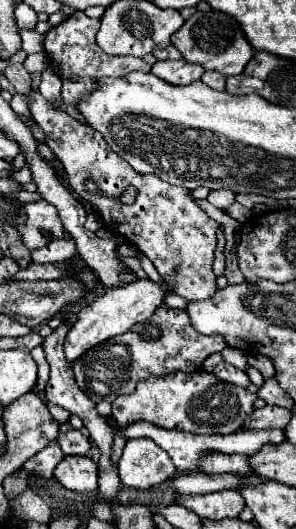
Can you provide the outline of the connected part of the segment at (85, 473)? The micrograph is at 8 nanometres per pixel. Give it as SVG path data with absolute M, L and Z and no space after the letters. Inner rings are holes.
M88 455L64 457L56 467L56 481L66 489L92 493L98 489L98 465Z

